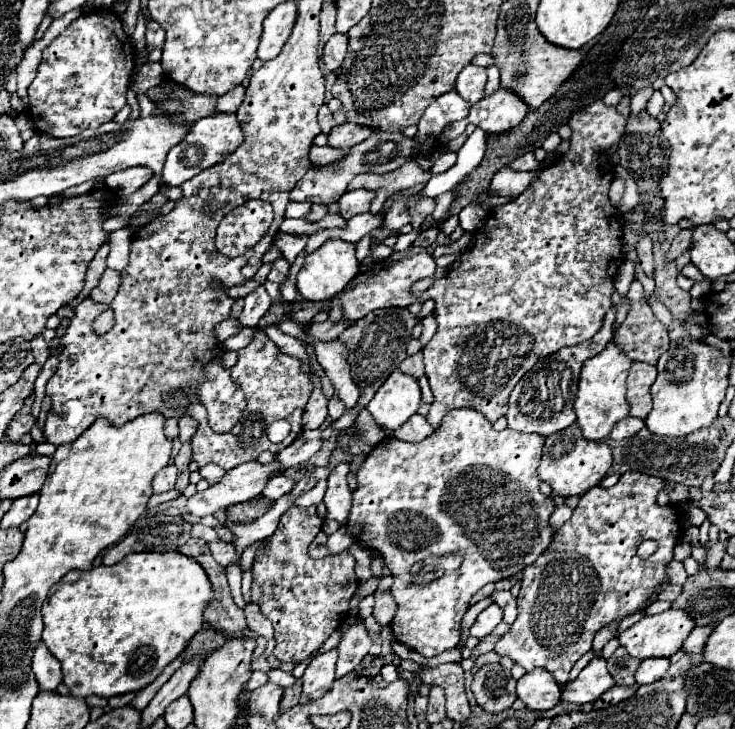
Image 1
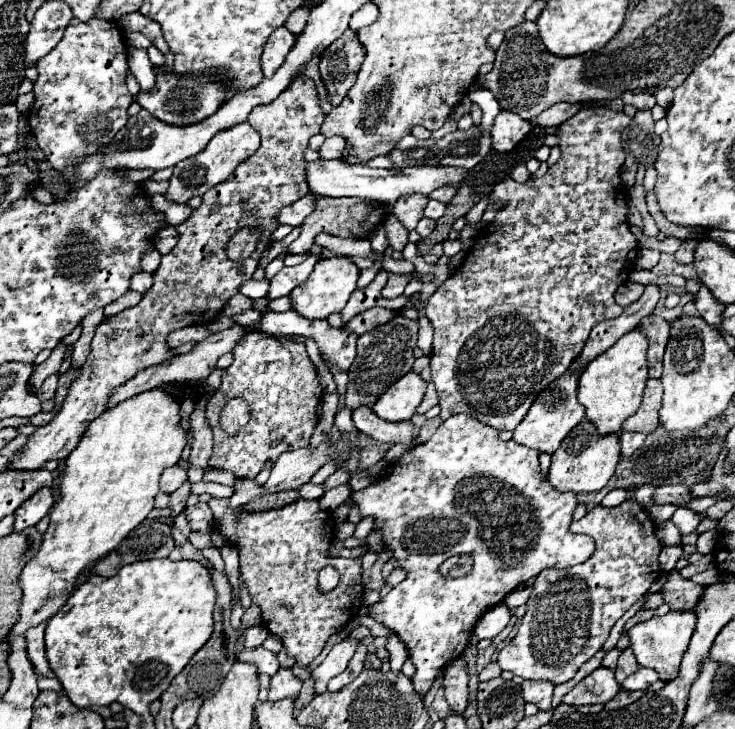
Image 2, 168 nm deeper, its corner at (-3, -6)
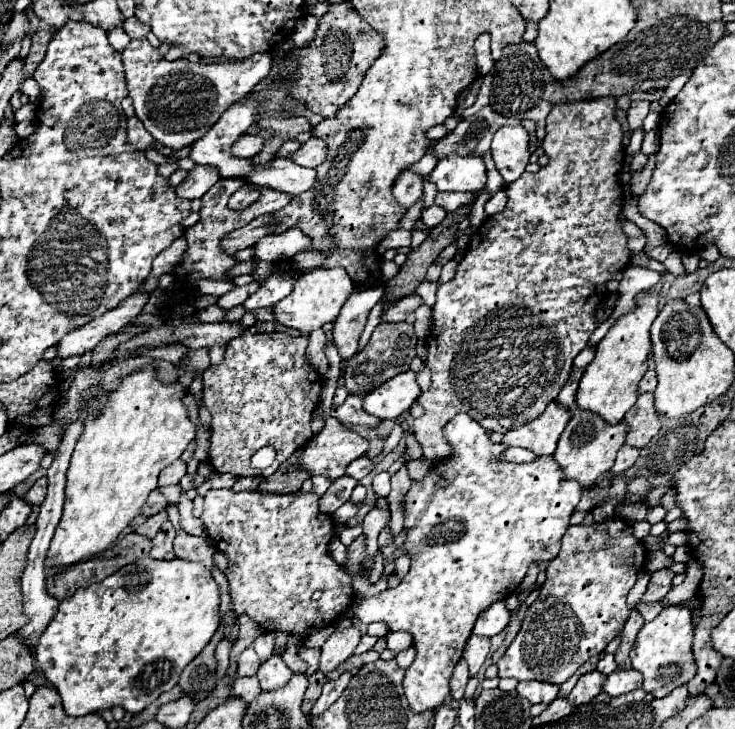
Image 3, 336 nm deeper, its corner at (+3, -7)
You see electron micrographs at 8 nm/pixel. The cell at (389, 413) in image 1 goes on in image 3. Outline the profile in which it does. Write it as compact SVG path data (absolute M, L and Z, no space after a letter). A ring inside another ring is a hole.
M408 370L394 376L380 388L374 388L364 398L364 410L380 420L398 418L416 402L418 396L420 396L420 386L416 382L416 374Z

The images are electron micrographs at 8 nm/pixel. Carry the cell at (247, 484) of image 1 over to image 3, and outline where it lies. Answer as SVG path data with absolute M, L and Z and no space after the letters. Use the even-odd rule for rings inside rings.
M330 412L324 414L324 420L326 424L322 432L308 442L300 462L310 474L326 474L328 478L336 480L346 474L346 466L352 460L368 452L370 444L368 438L332 418Z

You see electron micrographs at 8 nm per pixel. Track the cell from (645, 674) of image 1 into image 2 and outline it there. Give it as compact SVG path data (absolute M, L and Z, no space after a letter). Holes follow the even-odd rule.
M640 667L636 673L632 673L632 675L622 683L622 687L628 689L628 691L646 691L646 689L650 689L658 679L660 679L660 677L656 675L656 671Z

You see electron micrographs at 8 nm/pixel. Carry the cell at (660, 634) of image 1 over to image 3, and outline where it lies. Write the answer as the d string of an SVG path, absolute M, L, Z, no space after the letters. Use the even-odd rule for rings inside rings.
M686 604L662 608L662 612L652 622L646 622L638 632L638 638L630 652L630 660L632 668L644 676L644 690L654 698L668 696L674 688L684 686L694 678L696 666L692 654L692 634L692 610Z

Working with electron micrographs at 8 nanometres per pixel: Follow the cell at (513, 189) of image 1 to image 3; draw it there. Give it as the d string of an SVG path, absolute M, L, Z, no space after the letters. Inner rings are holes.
M522 126L500 128L492 140L492 156L506 184L518 180L530 158L528 132Z

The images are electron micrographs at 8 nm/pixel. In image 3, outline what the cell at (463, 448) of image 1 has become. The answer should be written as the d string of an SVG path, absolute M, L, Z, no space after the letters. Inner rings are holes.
M458 414L452 422L446 424L444 428L444 436L448 438L448 442L452 444L454 452L450 458L438 462L422 482L412 482L412 488L406 496L406 506L404 506L404 514L406 514L406 552L412 556L412 566L410 566L410 572L404 576L402 584L396 586L396 588L390 588L388 592L382 592L380 596L374 596L374 598L364 598L360 604L354 604L352 610L354 610L354 618L360 620L362 624L372 624L372 622L386 622L390 626L390 630L404 630L404 632L410 632L412 638L414 638L414 648L418 650L416 654L416 660L414 664L406 670L406 676L404 676L404 694L408 698L408 704L410 704L410 710L412 712L424 712L424 710L430 710L430 708L438 708L448 696L450 696L450 676L452 676L452 670L454 670L454 664L462 658L462 652L464 652L464 644L468 640L468 636L472 634L472 628L474 628L474 622L478 618L478 614L482 610L486 610L490 604L498 602L498 600L506 600L518 586L520 582L524 580L526 576L526 570L532 562L548 562L548 560L554 560L560 552L560 542L562 542L562 536L566 532L566 528L570 526L570 516L582 496L582 486L576 482L576 480L566 480L566 476L562 476L558 472L558 464L554 460L554 456L538 456L536 460L528 462L528 464L508 464L508 462L498 462L496 458L502 454L502 450L506 448L504 444L494 444L490 442L490 434L478 424L474 422L468 414Z

